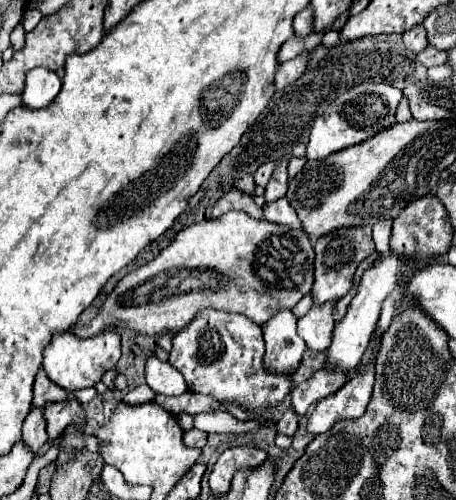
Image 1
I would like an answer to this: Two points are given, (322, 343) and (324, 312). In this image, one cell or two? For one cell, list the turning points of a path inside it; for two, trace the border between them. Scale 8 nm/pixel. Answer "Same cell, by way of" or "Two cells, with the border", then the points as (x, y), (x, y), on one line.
Same cell, by way of (320, 328)

